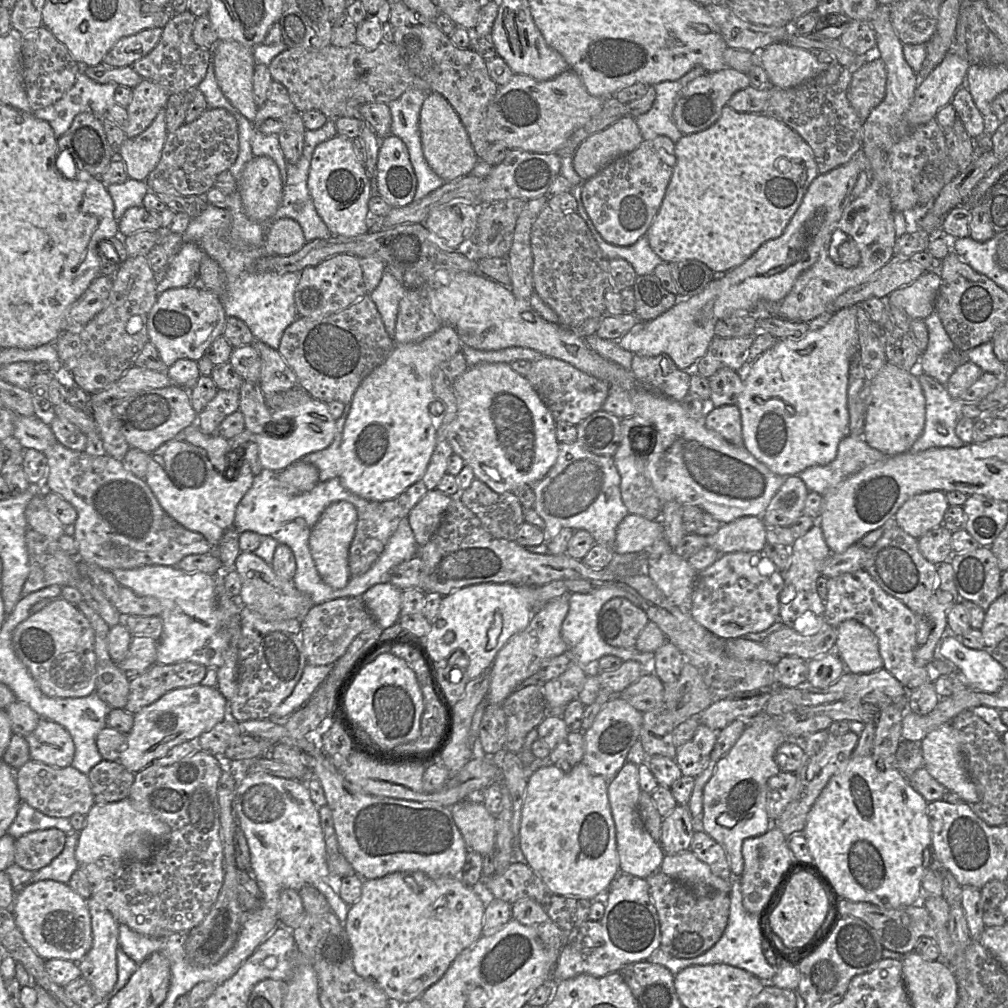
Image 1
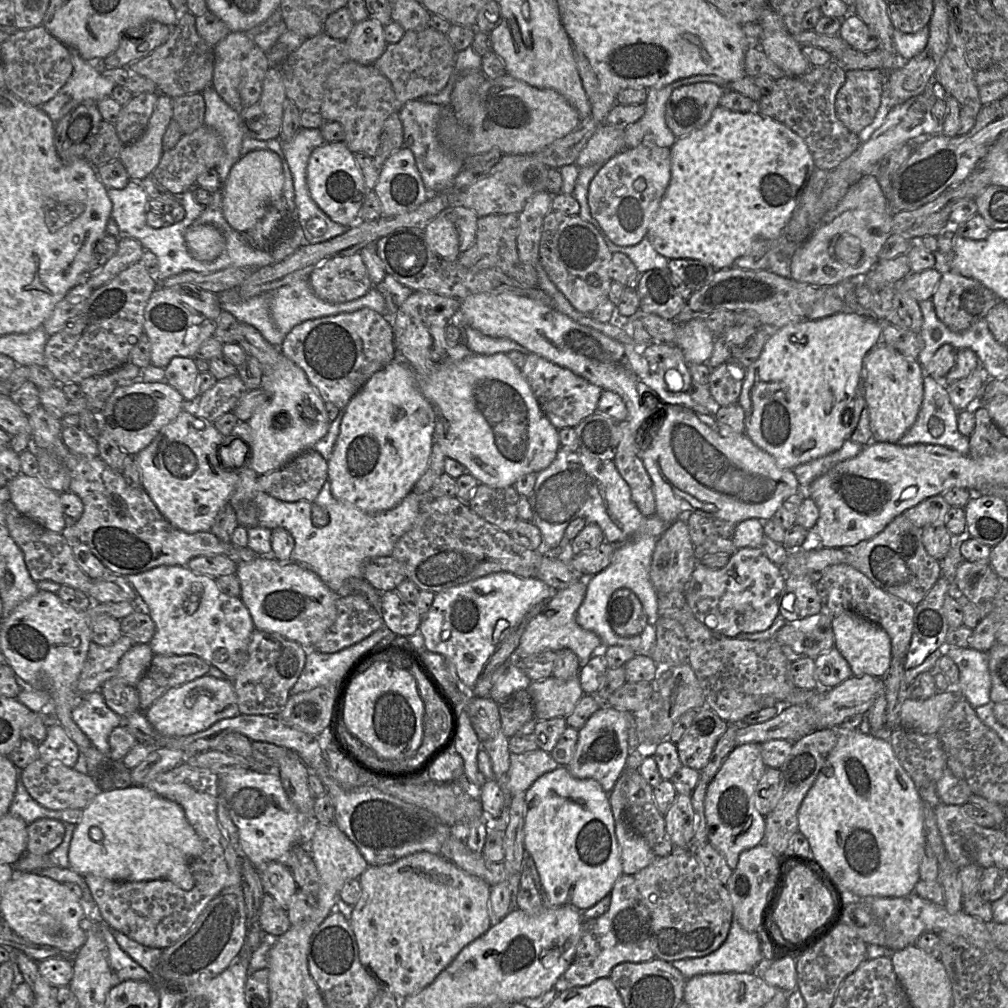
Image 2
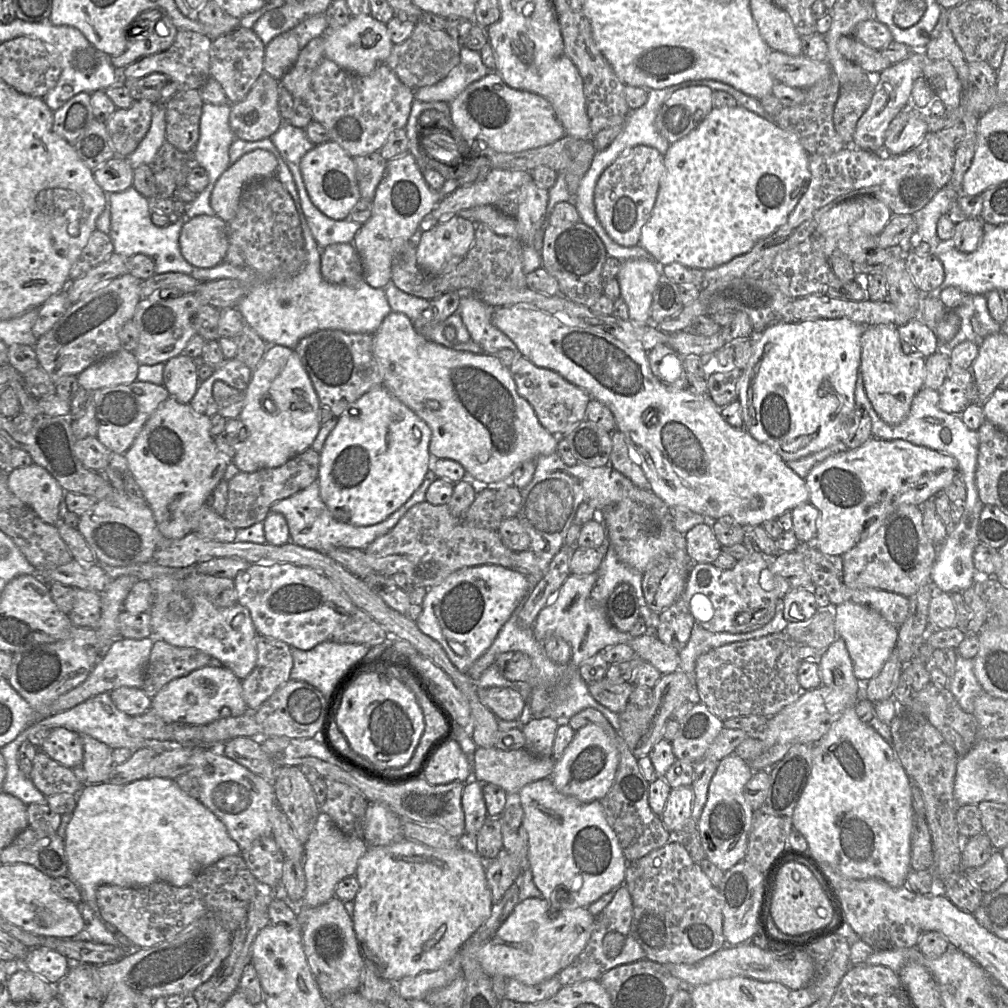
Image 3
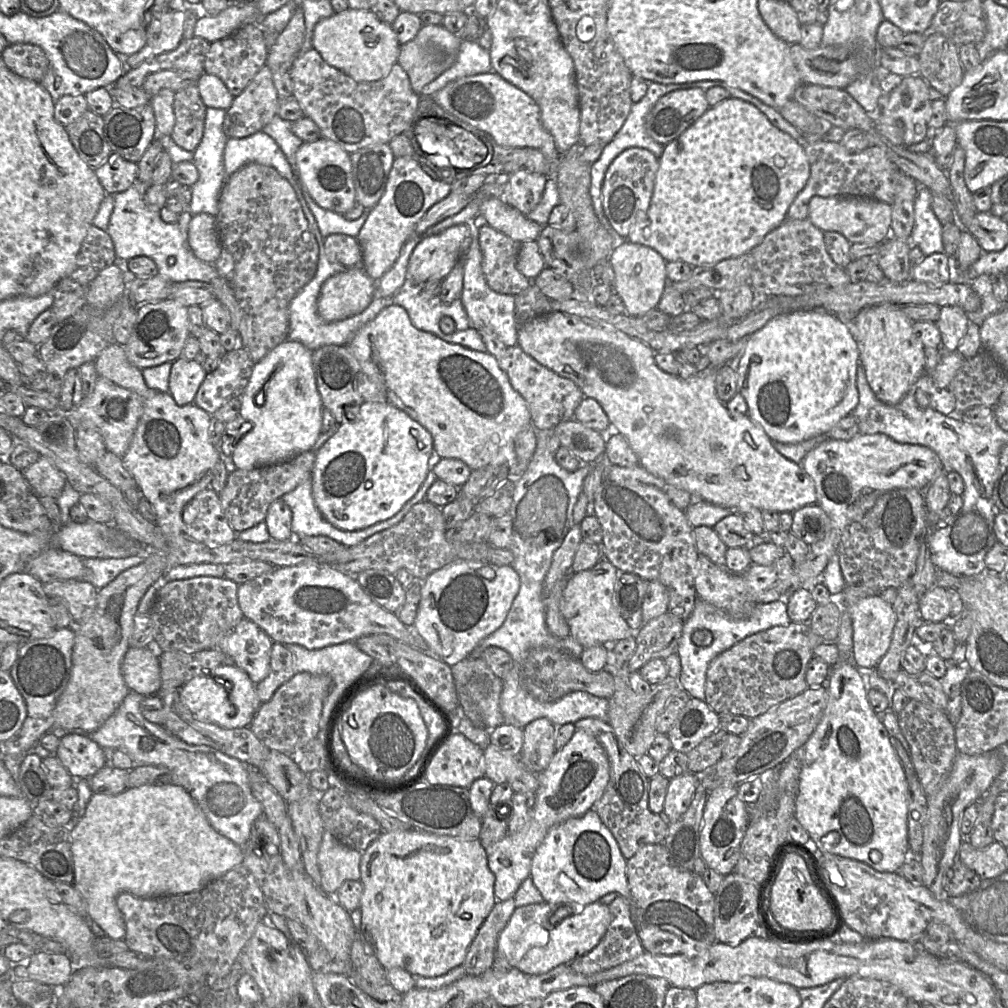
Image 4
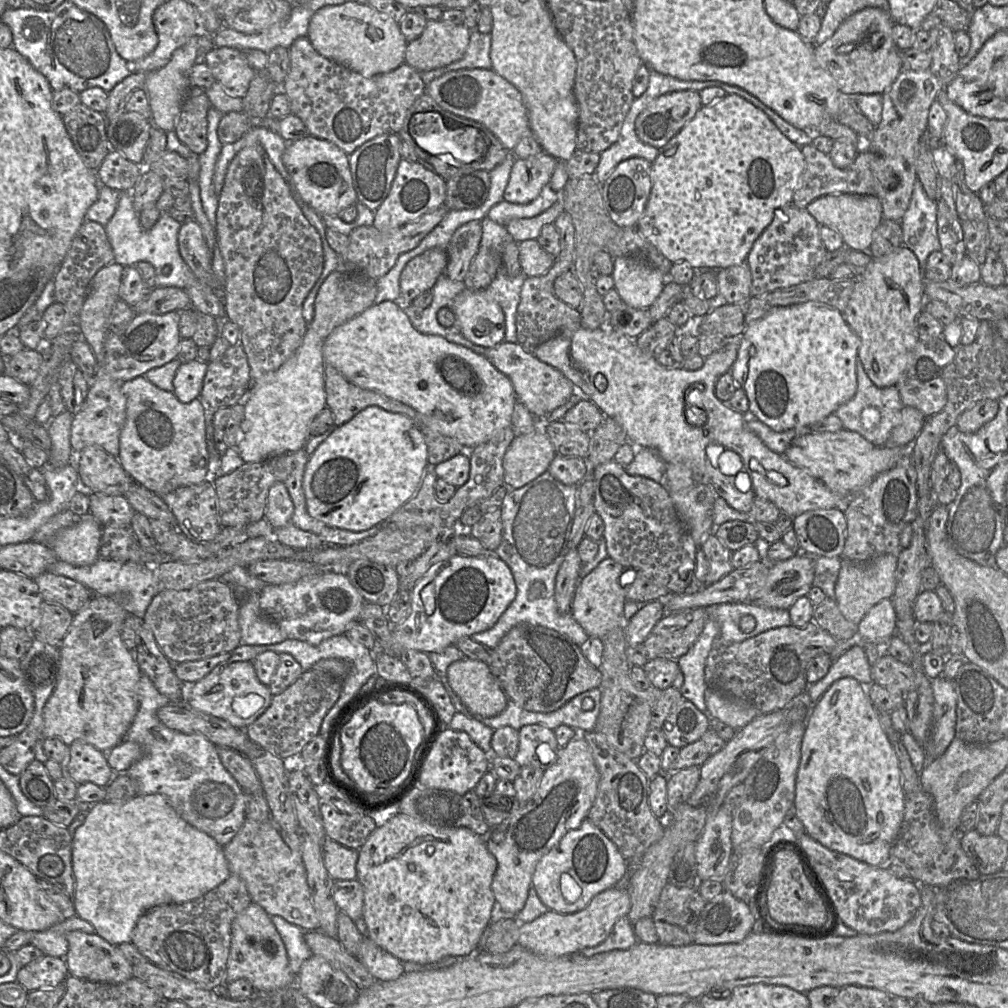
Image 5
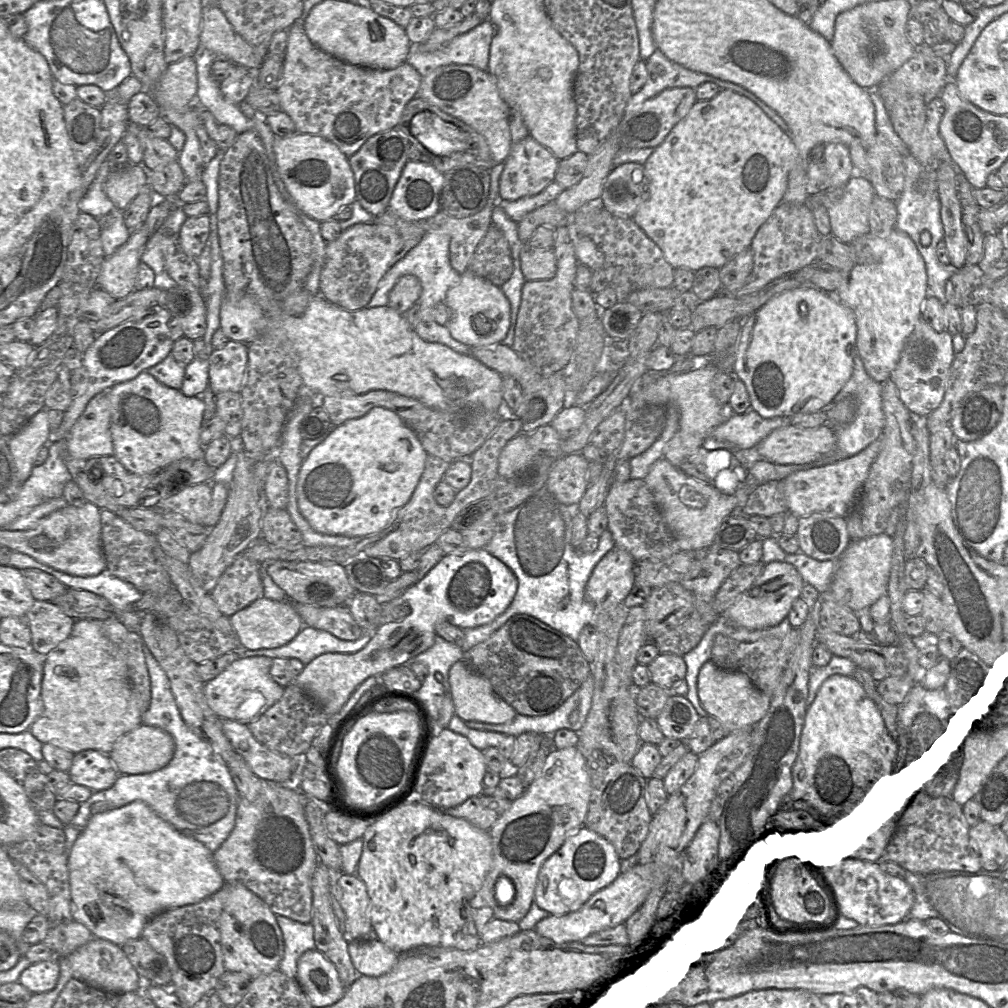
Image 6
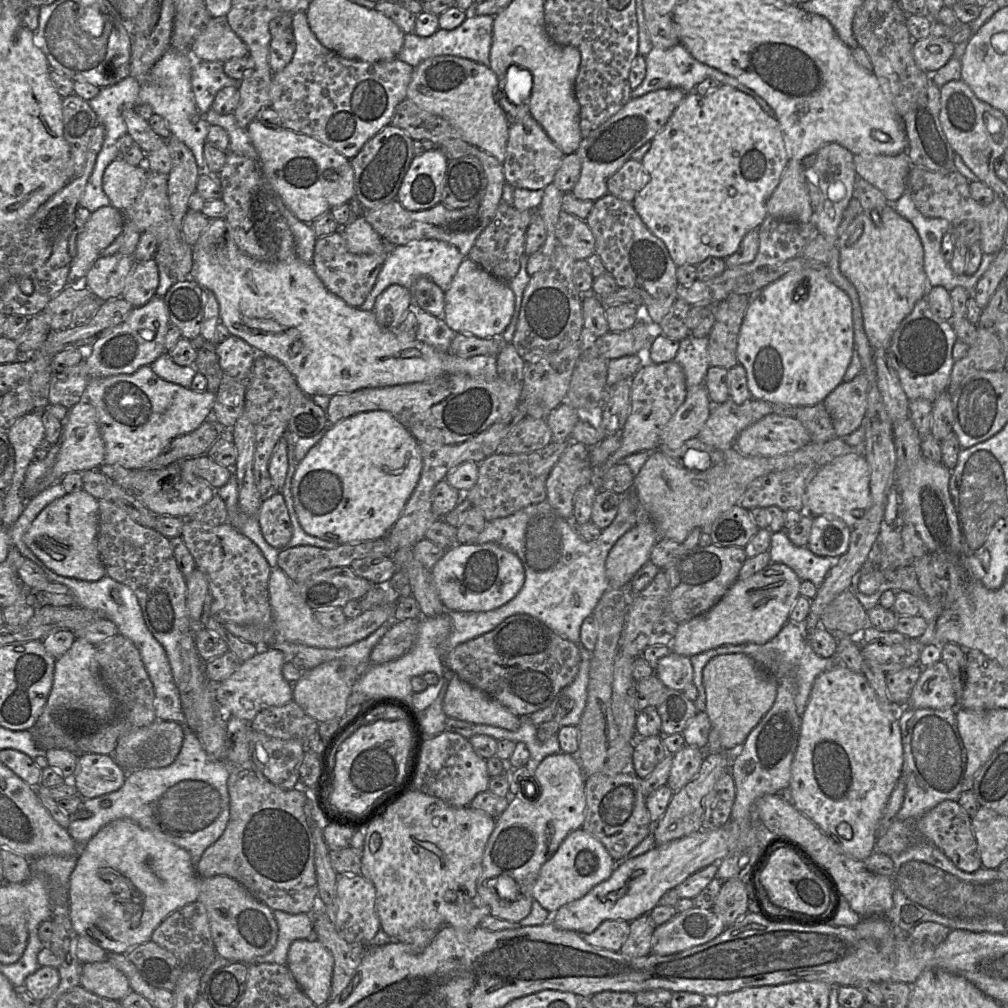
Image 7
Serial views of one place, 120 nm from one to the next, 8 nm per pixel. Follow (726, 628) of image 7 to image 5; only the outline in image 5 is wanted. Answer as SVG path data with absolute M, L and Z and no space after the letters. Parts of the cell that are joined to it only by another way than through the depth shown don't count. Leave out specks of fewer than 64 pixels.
M804 552L788 560L769 563L769 573L761 597L744 604L788 610L800 597L806 596L813 586L814 558Z

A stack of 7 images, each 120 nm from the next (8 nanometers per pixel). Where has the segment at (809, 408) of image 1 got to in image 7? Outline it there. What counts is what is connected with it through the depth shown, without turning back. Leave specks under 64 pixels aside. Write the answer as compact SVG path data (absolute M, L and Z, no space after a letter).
M811 268L793 270L768 284L759 292L750 293L749 295L750 302L744 314L738 336L737 360L746 371L747 386L752 398L766 401L770 404L781 403L795 407L813 406L822 403L826 397L843 382L843 377L850 365L854 351L852 303L848 295L838 288L830 278L819 270Z

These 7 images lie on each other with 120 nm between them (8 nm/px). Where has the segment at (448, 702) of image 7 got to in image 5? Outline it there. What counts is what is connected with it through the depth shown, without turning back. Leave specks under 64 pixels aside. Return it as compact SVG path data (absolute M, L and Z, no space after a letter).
M466 657L448 667L447 677L471 716L494 717L506 708L508 698L486 663Z

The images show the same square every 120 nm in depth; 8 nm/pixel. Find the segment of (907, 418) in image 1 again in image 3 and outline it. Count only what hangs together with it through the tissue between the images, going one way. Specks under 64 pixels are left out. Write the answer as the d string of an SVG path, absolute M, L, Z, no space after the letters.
M879 324L864 328L861 336L861 372L869 401L878 416L889 425L898 425L909 412L913 398L923 388L926 358L903 351L898 327Z

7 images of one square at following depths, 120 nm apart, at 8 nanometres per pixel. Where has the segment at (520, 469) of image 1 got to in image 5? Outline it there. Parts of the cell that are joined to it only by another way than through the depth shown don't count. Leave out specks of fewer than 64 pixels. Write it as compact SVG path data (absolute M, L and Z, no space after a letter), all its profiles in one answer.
M384 301L374 304L363 313L353 317L340 325L328 336L323 346L325 365L335 367L347 380L356 386L376 391L390 399L404 403L412 407L419 415L428 419L428 426L440 434L457 439L468 452L474 447L494 438L501 430L512 425L512 413L517 402L516 393L510 379L500 372L484 355L477 354L464 346L452 343L442 336L423 334L416 330L410 318L397 302Z

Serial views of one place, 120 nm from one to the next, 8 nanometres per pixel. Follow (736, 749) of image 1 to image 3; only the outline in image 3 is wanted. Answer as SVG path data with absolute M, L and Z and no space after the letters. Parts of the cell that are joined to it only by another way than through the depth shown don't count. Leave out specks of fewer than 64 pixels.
M731 754L719 762L709 785L708 798L699 820L699 832L706 858L722 871L731 869L746 856L754 810L745 798L744 789L753 773L749 763Z

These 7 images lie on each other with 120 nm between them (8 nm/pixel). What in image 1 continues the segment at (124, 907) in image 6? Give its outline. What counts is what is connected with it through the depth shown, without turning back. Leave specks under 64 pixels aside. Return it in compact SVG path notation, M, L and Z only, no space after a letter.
M128 798L107 804L94 804L85 818L75 849L75 858L79 864L92 863L102 858L148 861L156 847L170 834L170 827L166 823L154 815L137 811Z

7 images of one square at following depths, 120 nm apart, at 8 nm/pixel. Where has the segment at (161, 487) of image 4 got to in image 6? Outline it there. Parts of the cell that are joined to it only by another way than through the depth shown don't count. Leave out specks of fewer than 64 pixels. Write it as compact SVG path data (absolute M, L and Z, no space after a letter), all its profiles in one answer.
M143 371L134 379L119 383L106 392L110 401L113 456L128 471L145 475L181 459L204 459L205 447L200 442L205 412L202 396L187 397L180 390L161 384L148 371Z

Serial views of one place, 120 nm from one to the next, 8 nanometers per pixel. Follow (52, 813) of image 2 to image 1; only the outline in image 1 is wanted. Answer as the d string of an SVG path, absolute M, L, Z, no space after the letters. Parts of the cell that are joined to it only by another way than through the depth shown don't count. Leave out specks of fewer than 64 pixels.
M22 801L17 816L7 833L17 839L26 833L48 828L57 828L66 834L74 830L69 818L50 817Z

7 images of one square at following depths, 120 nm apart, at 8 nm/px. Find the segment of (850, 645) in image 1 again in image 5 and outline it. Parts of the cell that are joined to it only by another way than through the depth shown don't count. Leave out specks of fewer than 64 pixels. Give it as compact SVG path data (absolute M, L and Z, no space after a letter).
M892 598L875 604L857 624L860 643L874 643L884 646L896 632L896 612Z

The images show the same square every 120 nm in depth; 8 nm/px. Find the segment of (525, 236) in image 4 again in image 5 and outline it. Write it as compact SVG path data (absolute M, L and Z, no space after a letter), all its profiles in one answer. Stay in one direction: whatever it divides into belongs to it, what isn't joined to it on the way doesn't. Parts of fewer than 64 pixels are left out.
M560 199L542 214L532 218L511 219L505 225L513 240L520 243L525 240L537 239L542 228L548 224L554 224L557 217L563 213L564 205Z

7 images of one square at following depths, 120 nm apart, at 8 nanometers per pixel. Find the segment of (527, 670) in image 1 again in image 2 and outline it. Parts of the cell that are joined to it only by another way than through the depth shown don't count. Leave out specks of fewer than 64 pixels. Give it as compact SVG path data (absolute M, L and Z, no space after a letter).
M577 576L576 581L568 588L553 592L553 595L545 602L542 611L529 621L510 662L516 662L517 659L545 650L556 652L561 649L570 649L577 655L581 668L594 654L598 653L602 647L599 636L592 631L583 629L575 619L586 590L587 579Z

